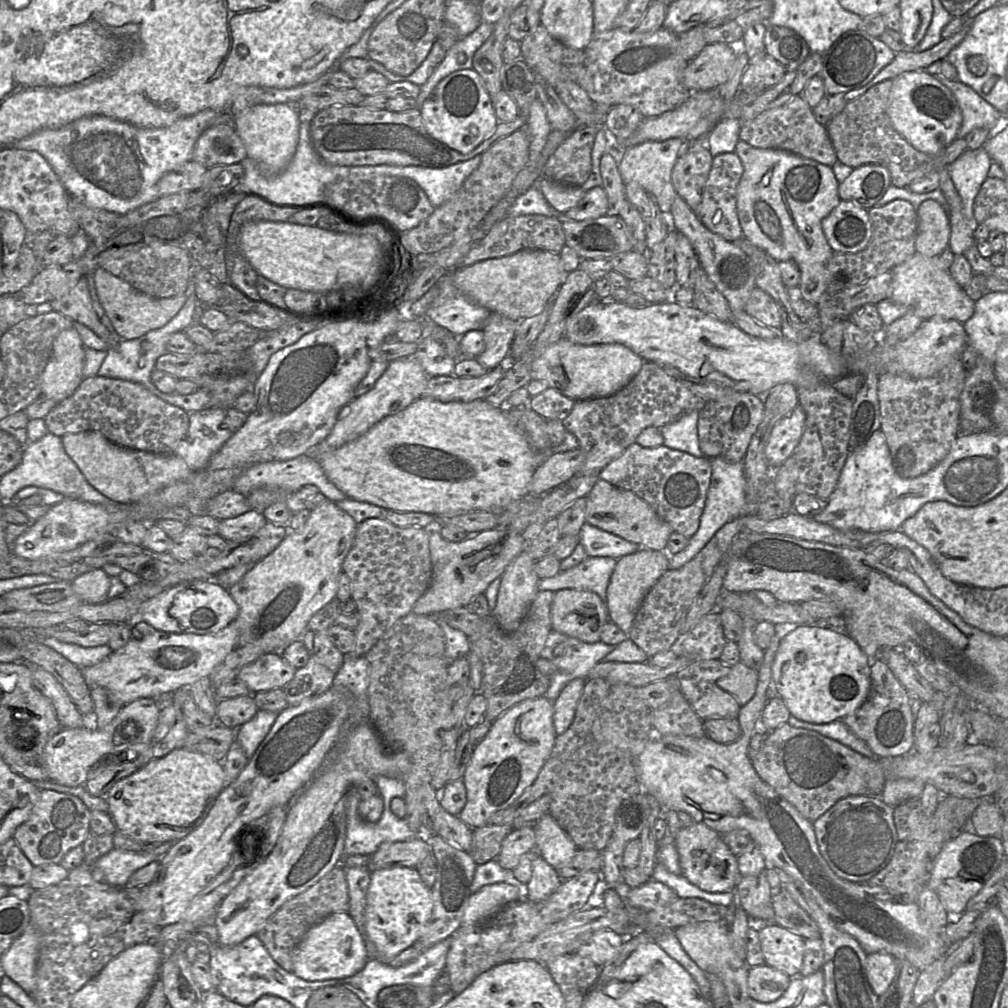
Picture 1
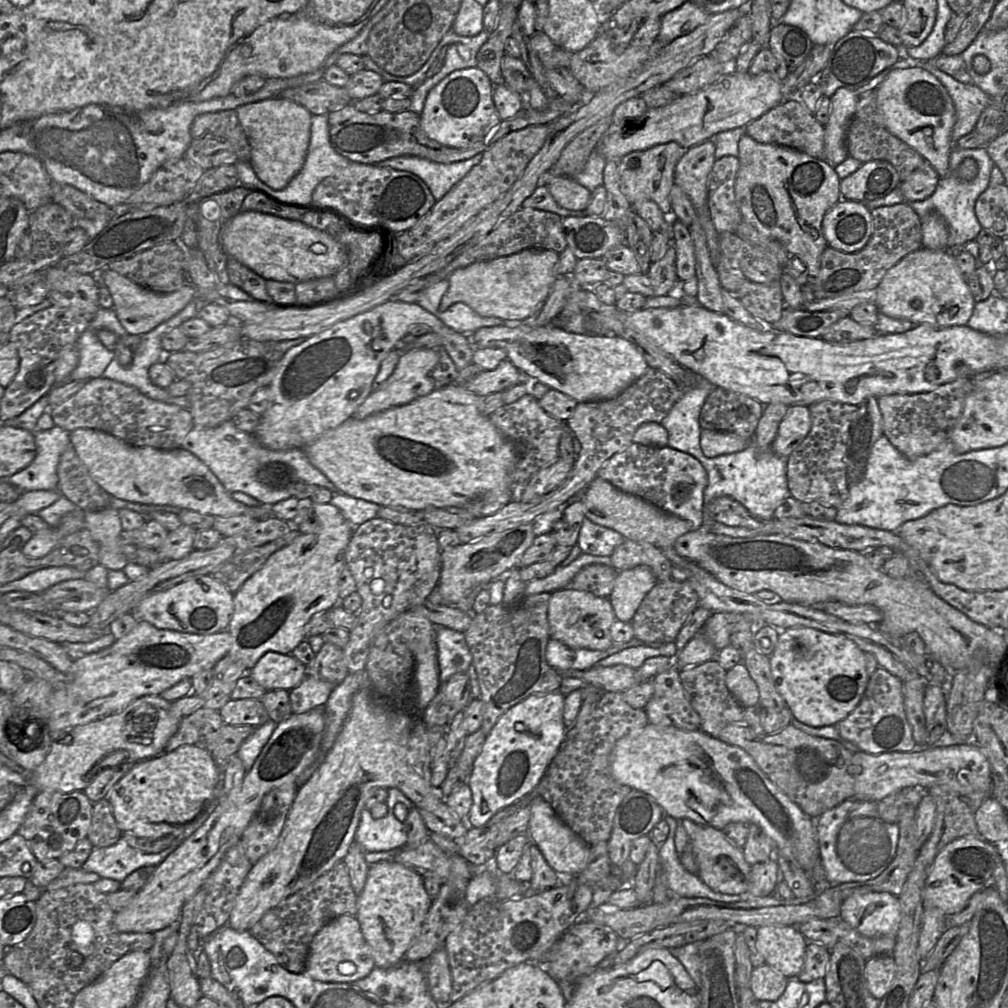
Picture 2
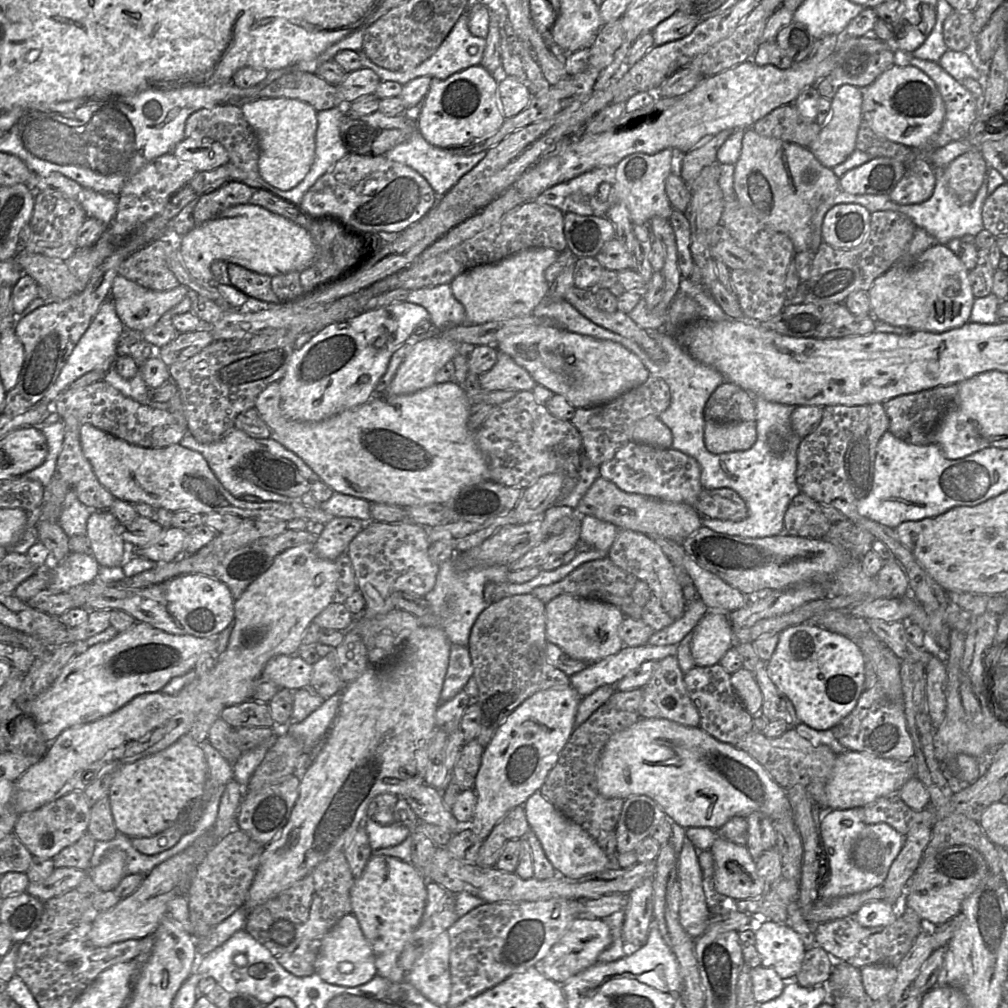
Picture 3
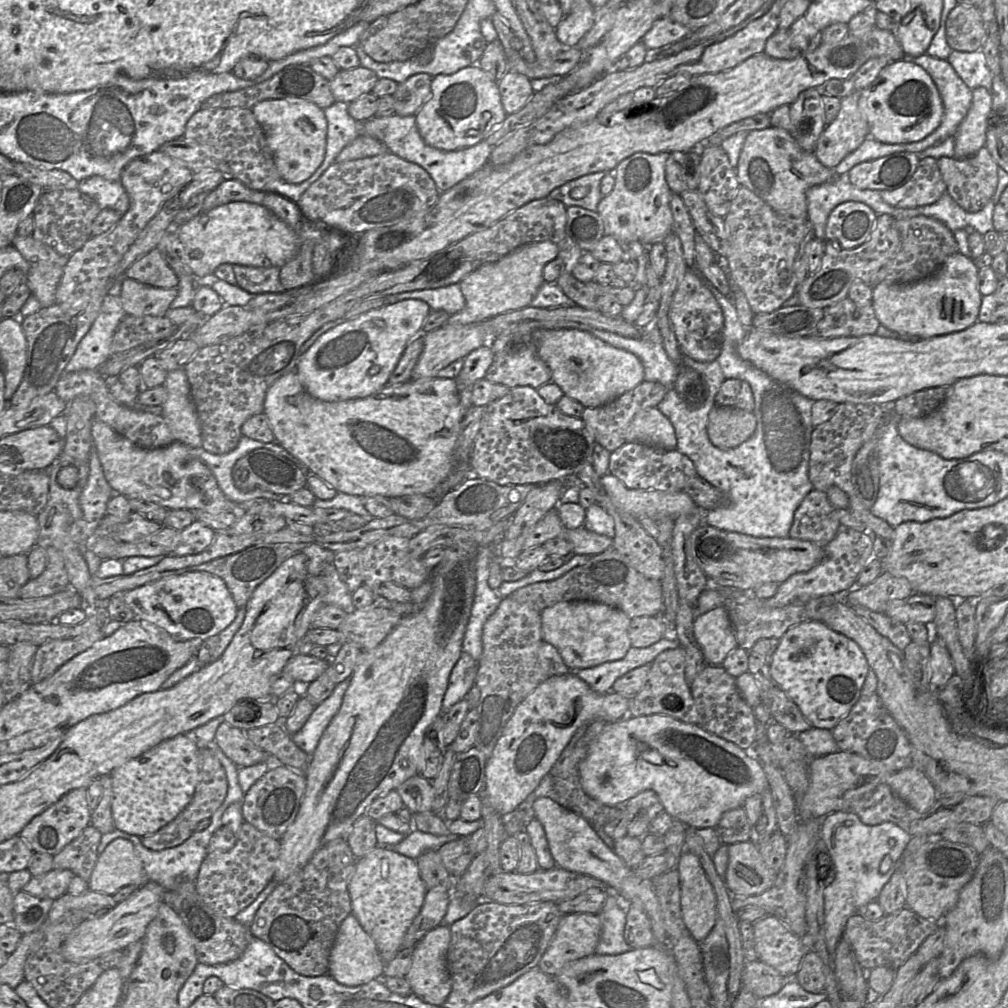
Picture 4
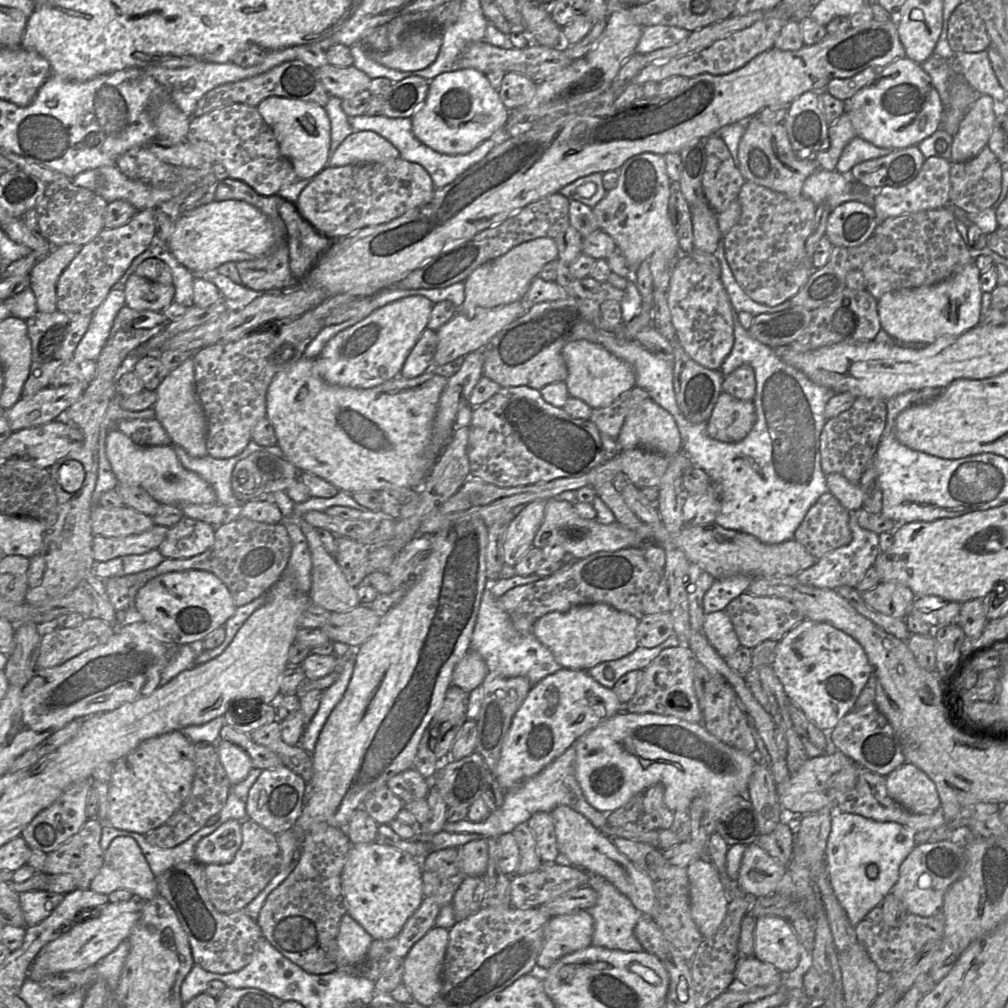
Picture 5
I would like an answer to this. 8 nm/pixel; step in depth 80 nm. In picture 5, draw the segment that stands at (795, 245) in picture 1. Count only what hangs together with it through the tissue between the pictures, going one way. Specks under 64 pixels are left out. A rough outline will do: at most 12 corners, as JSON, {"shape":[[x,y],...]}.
{"shape":[[755,116],[738,146],[744,179],[802,195],[818,164],[796,157],[782,123]]}

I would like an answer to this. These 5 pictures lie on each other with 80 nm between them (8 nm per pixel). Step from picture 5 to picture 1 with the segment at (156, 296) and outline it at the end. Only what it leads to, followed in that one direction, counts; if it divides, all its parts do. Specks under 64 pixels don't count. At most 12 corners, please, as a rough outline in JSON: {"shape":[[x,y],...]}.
{"shape":[[102,267],[99,301],[122,339],[164,326],[189,295],[155,298]]}

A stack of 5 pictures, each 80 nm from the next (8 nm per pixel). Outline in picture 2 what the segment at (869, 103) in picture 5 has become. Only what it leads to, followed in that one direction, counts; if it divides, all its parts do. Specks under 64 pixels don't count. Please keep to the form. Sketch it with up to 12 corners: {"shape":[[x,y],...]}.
{"shape":[[891,68],[876,96],[888,131],[945,177],[954,104],[922,68]]}

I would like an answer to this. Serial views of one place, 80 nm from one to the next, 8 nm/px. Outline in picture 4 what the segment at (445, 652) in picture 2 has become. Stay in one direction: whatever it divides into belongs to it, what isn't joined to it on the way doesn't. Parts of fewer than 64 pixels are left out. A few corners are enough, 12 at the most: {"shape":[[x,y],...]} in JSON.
{"shape":[[463,651],[449,676],[443,710],[466,699],[477,662]]}

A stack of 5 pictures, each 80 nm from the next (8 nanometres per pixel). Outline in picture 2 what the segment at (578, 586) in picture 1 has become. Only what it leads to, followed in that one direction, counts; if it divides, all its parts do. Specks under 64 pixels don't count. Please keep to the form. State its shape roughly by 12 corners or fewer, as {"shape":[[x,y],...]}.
{"shape":[[582,553],[546,577],[526,582],[525,596],[567,587],[591,564],[611,566],[608,556]]}

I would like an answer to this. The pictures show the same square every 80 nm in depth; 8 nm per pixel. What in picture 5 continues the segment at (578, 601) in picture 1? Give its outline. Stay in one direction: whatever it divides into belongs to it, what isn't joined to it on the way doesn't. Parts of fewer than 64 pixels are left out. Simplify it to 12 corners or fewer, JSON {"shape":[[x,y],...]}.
{"shape":[[605,603],[554,611],[532,634],[562,668],[632,653],[639,620]]}

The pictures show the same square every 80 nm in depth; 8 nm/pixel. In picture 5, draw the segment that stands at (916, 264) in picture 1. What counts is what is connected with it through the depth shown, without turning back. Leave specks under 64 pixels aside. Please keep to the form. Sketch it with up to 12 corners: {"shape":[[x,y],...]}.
{"shape":[[972,262],[939,283],[885,293],[882,329],[930,344],[980,323]]}

